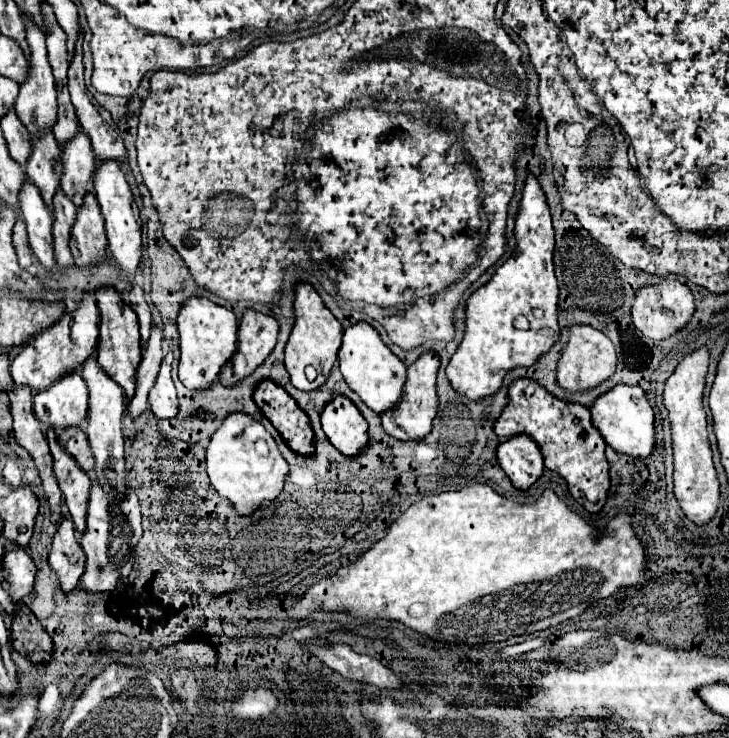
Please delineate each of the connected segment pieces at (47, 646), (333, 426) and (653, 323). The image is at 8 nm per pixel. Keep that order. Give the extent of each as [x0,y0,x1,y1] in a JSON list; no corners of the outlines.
[[11,604,53,664],[321,396,369,456],[631,278,695,342]]

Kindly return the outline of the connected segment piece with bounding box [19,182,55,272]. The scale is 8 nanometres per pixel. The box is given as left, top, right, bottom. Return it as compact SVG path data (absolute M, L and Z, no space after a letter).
M27 182L21 190L21 216L27 224L29 232L29 244L35 254L35 258L41 262L41 266L51 272L55 266L55 254L53 254L53 216L47 210L39 190Z

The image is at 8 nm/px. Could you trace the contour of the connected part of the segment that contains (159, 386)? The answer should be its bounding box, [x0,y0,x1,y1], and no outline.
[149,354,179,418]

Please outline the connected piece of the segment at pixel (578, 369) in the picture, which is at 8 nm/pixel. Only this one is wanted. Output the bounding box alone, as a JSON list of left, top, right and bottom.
[557,326,617,394]

